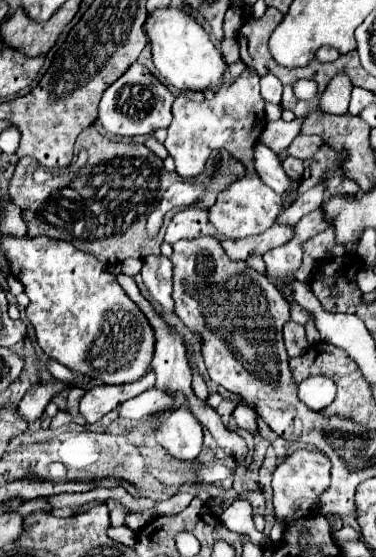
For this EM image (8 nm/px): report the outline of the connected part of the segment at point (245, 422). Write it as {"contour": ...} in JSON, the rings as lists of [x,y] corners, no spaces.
{"contour":[[[247,402],[243,404],[237,404],[235,410],[233,410],[233,418],[237,420],[237,424],[245,430],[249,430],[253,436],[259,434],[259,428],[257,428],[257,414],[255,414],[255,406],[247,406]]]}

